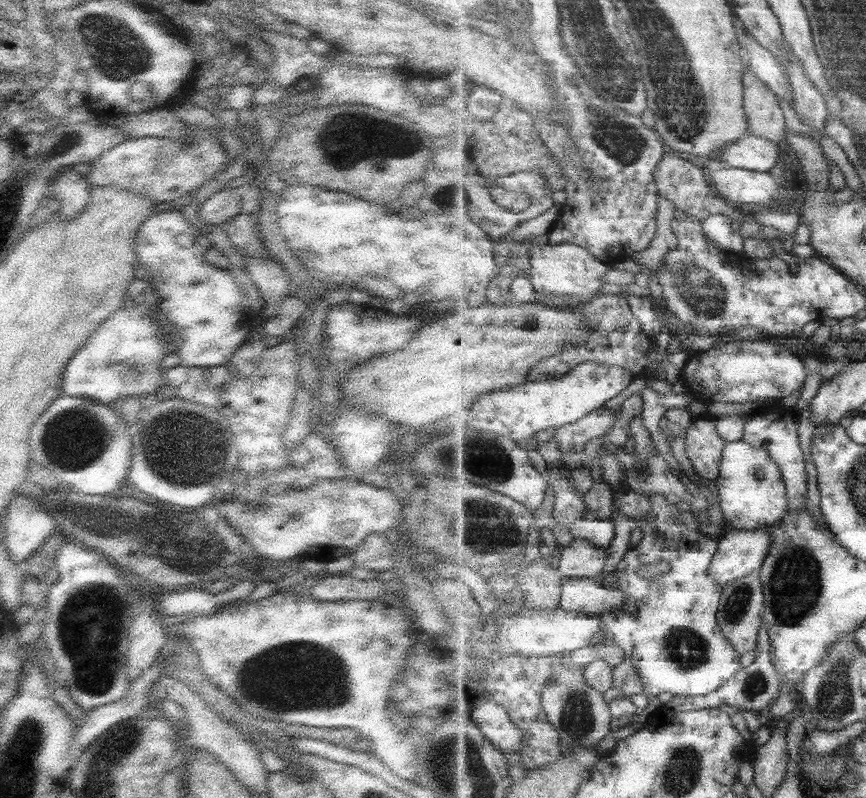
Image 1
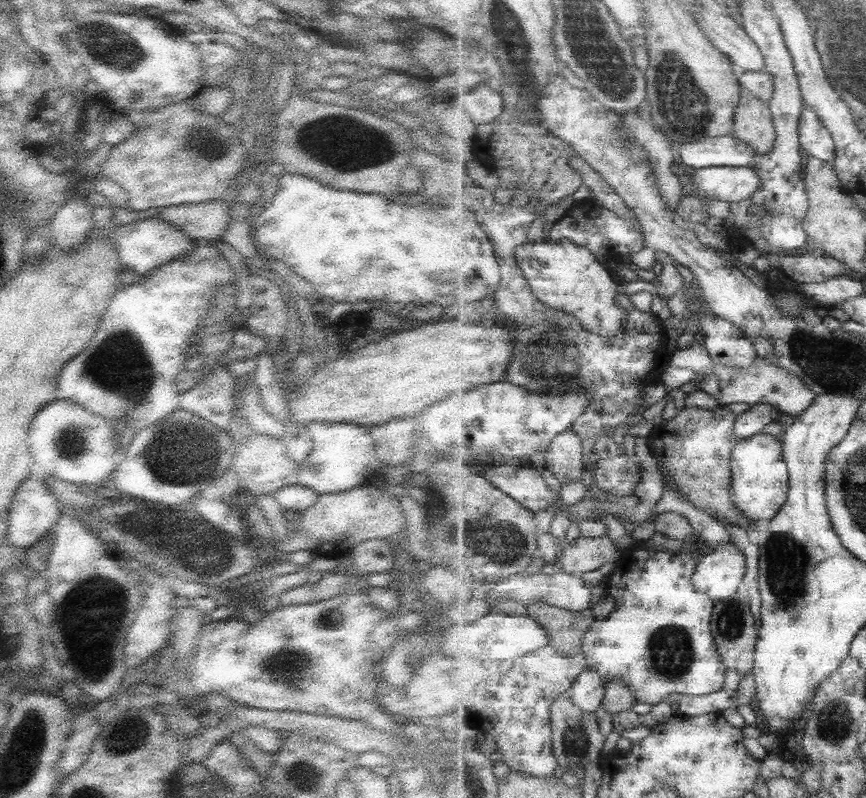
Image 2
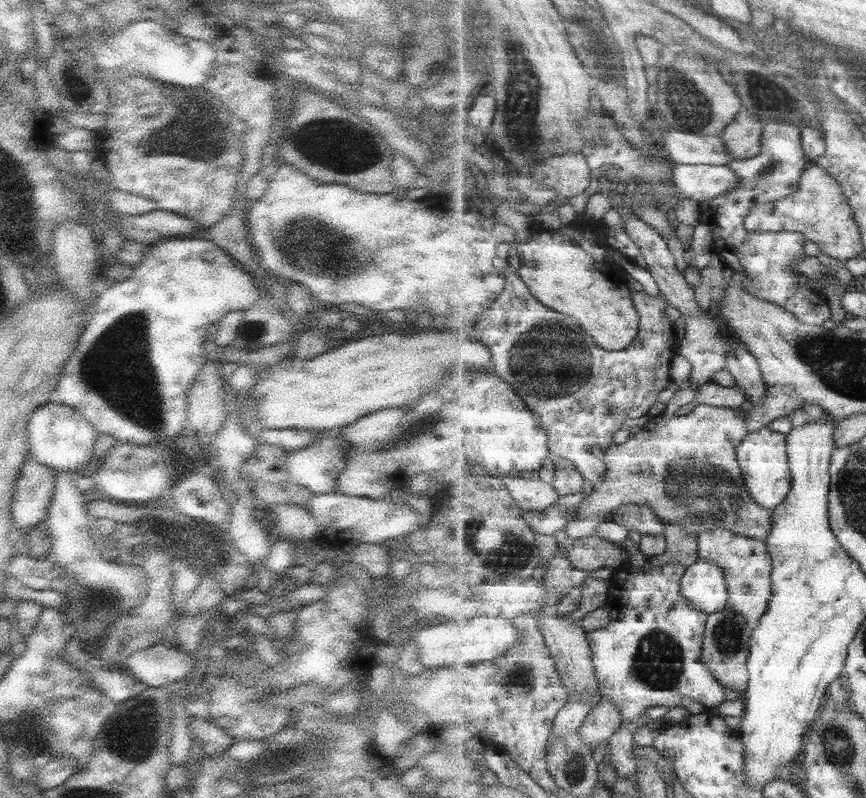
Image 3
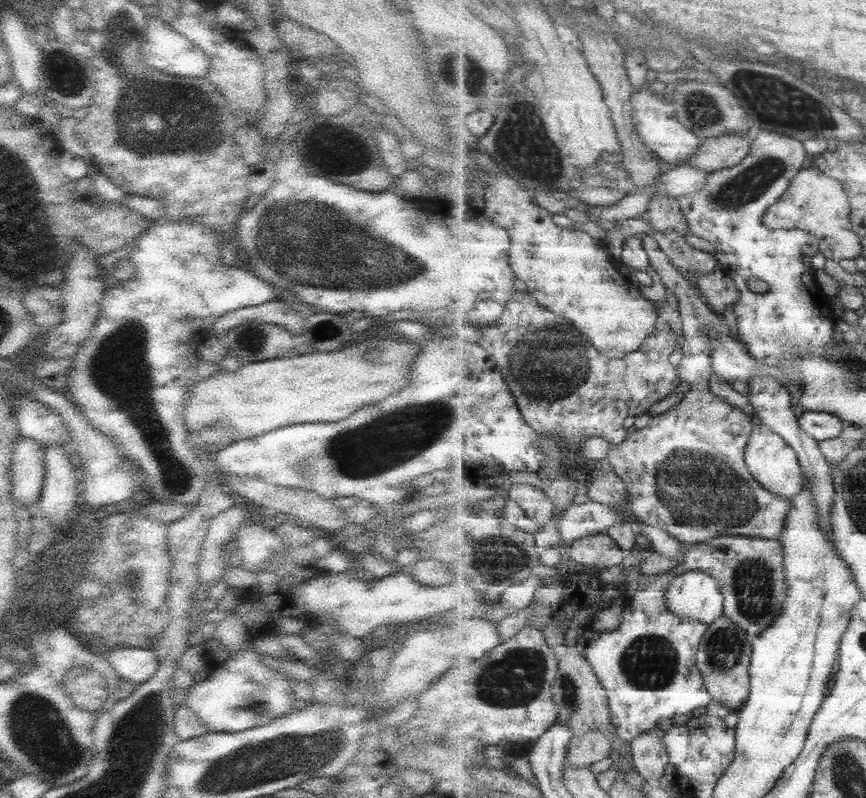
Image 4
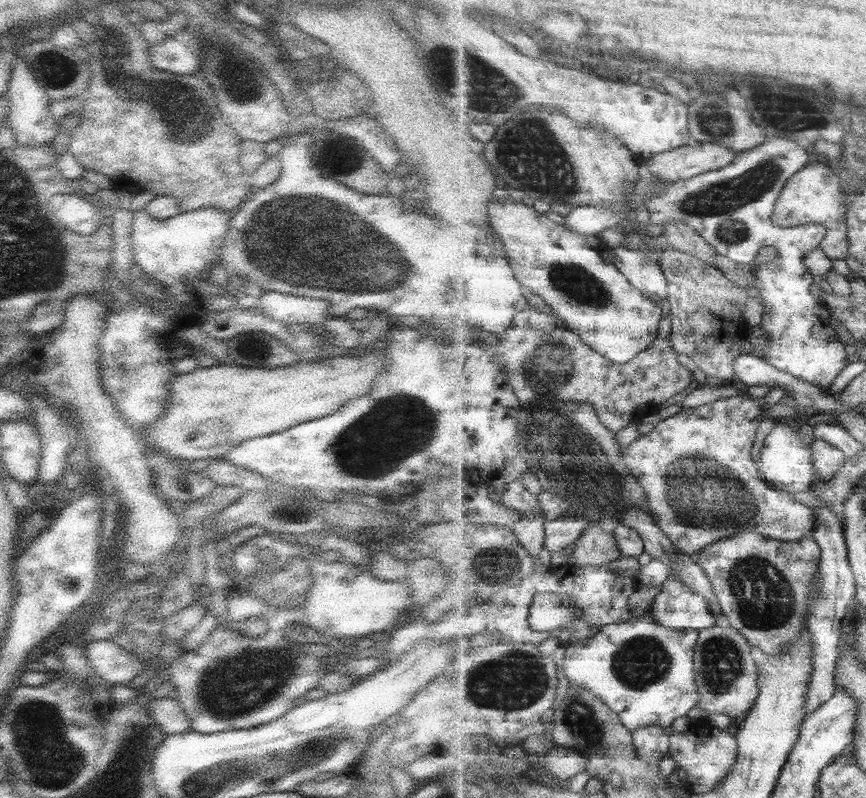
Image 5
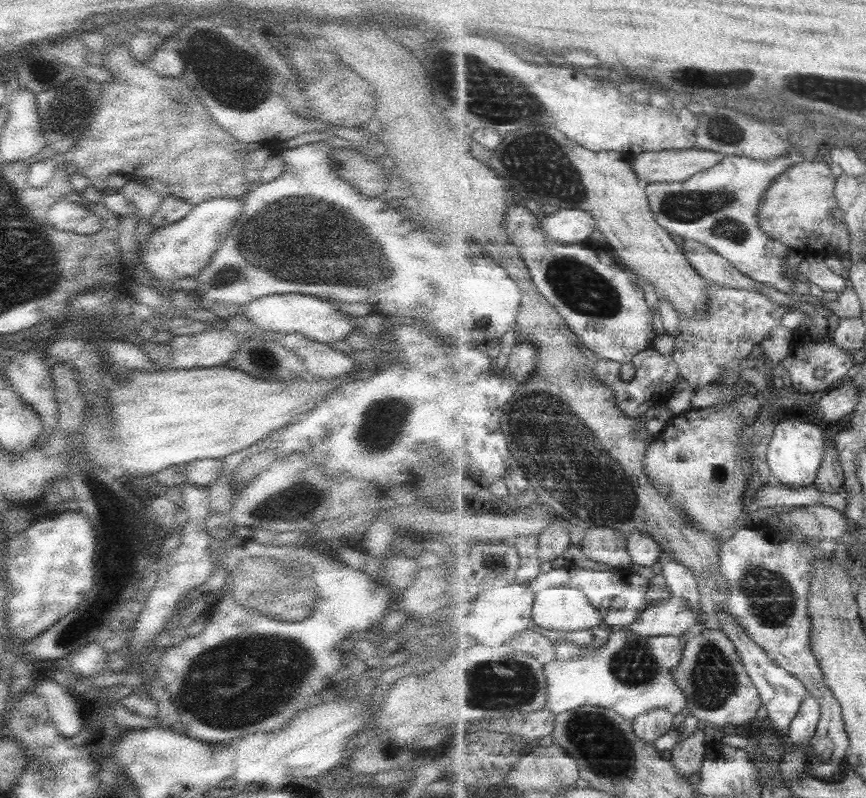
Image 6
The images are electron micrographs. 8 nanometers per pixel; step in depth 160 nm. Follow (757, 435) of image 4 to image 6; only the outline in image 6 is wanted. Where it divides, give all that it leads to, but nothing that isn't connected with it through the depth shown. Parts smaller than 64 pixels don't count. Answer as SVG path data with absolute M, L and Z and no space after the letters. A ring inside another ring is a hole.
M786 419L777 423L774 435L768 443L766 462L773 476L779 480L782 486L792 489L800 489L813 485L817 472L821 468L823 456L825 456L825 437L823 428L808 420Z

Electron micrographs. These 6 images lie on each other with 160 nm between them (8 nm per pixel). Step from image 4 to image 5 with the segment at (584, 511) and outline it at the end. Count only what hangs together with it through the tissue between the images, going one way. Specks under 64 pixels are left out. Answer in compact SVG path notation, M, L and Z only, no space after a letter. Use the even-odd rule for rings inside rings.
M566 515L557 520L546 522L545 549L550 552L562 551L566 546L576 544L592 524L585 517Z

